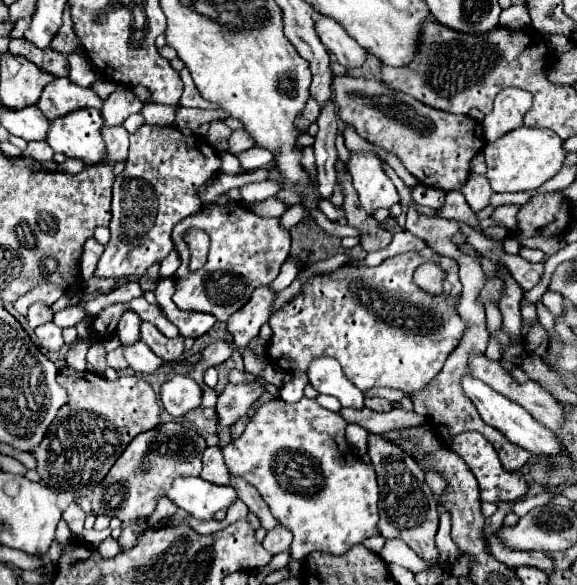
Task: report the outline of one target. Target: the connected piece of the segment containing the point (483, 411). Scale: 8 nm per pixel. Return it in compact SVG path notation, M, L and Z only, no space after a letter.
M463 375L463 377L461 377L461 389L463 389L463 393L473 401L473 405L477 407L481 419L483 419L487 425L499 429L511 443L523 447L523 449L529 451L529 453L537 453L537 455L555 455L557 451L561 451L561 443L557 441L557 437L555 437L549 429L543 429L543 425L539 425L539 423L531 417L531 413L527 413L521 405L513 403L513 401L507 399L505 395L497 393L495 389L491 389L491 387L489 387L487 383L483 383L481 379L477 379L477 377L473 377L473 375Z

